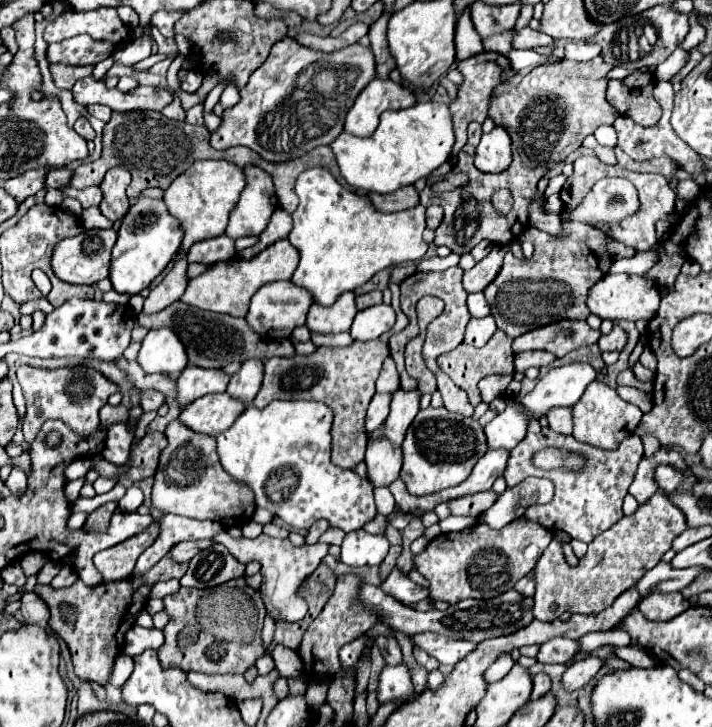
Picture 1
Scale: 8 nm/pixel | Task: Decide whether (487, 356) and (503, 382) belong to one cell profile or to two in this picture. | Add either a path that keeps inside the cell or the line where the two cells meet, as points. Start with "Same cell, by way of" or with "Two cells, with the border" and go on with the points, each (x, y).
Two cells, with the border (482, 401), (480, 390), (478, 387), (479, 380), (482, 380), (485, 376), (488, 375), (512, 375)

